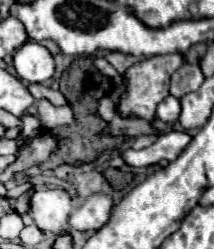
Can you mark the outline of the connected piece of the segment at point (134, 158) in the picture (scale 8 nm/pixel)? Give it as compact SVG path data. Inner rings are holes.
M169 131L165 135L161 135L151 147L135 151L135 149L127 149L123 153L125 163L133 165L133 167L145 167L145 165L153 165L159 163L161 159L173 161L177 159L183 149L189 145L191 135L187 131Z

